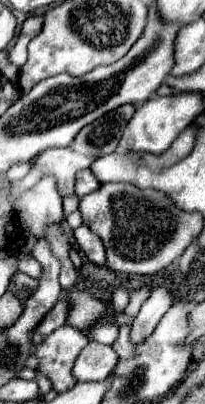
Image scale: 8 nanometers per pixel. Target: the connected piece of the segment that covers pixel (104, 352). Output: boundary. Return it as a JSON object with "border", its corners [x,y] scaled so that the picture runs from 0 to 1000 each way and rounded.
{"border":[[[439,844],[429,859],[380,879],[351,923],[380,943],[498,943],[546,923],[566,899],[576,879],[546,859]]]}

